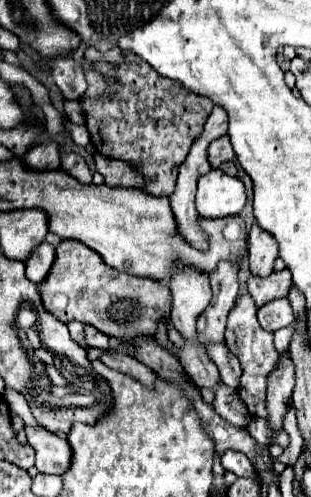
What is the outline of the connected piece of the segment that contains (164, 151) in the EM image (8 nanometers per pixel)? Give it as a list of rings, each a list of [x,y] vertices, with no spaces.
[[[125,52],[125,62],[119,66],[117,82],[107,82],[85,62],[83,70],[89,82],[81,98],[91,142],[103,156],[127,160],[143,174],[143,190],[151,196],[171,196],[177,184],[177,170],[189,154],[193,140],[203,132],[203,126],[213,110],[209,98],[181,86],[181,82],[159,76],[145,60],[133,52]]]

